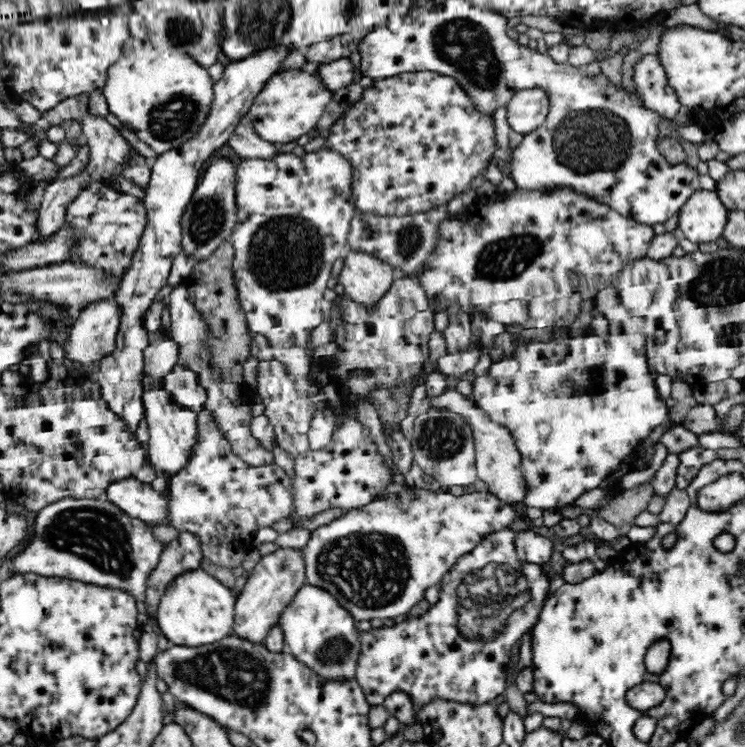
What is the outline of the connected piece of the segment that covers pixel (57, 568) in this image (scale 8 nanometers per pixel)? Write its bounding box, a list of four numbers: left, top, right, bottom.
[10,497,164,602]

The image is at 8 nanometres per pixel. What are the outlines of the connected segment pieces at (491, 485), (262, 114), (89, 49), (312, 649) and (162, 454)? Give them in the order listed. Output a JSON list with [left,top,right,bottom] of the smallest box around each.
[[426,388,527,512],[246,70,334,145],[2,14,128,112],[279,584,360,679],[141,377,198,475]]

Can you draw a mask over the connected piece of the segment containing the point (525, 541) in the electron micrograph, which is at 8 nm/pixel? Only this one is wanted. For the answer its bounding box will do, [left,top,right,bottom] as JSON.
[514,527,555,566]

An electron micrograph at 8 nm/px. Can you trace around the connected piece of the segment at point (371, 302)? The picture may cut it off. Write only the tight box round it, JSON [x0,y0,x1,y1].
[339,250,396,309]

